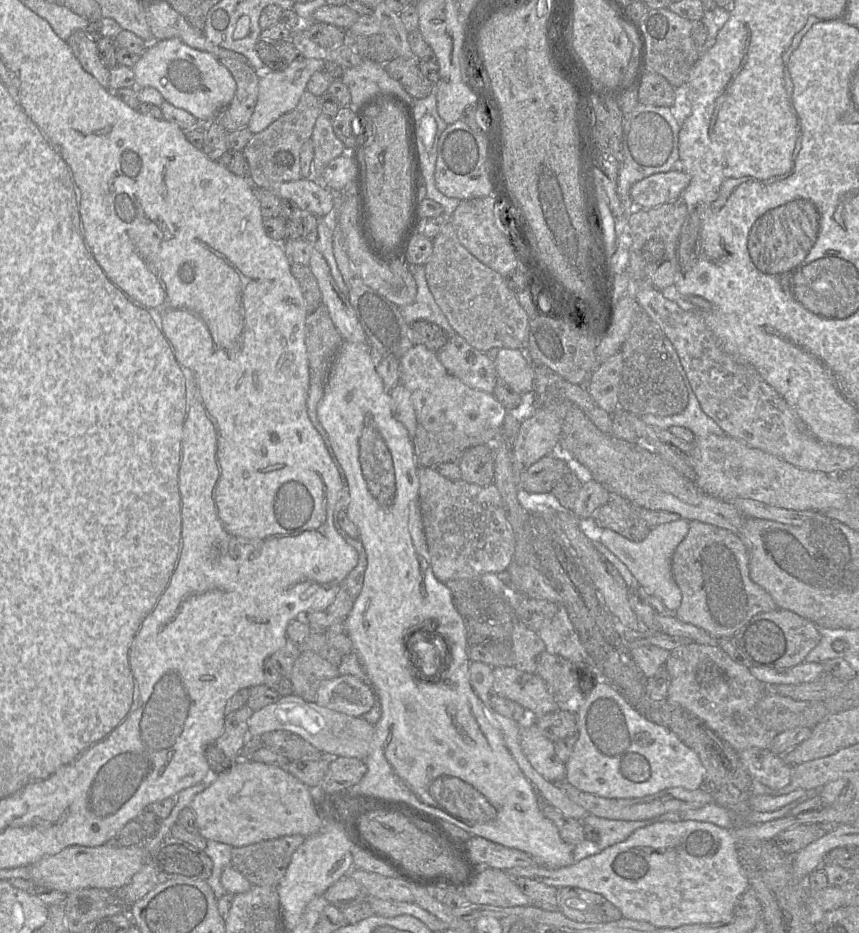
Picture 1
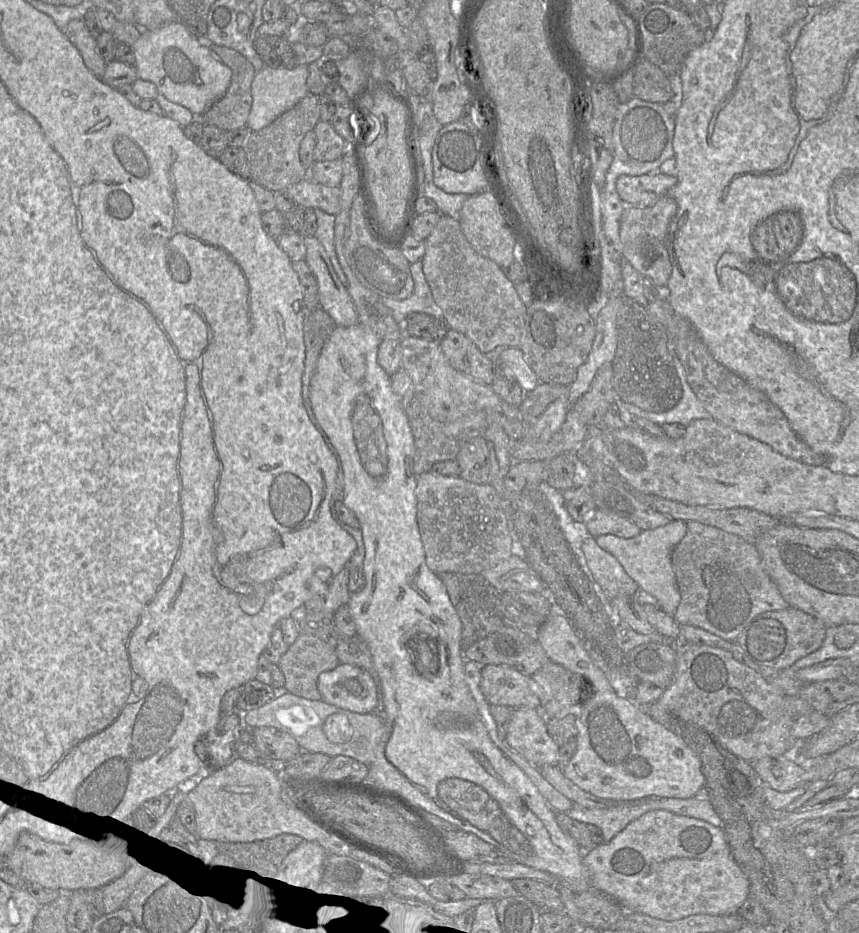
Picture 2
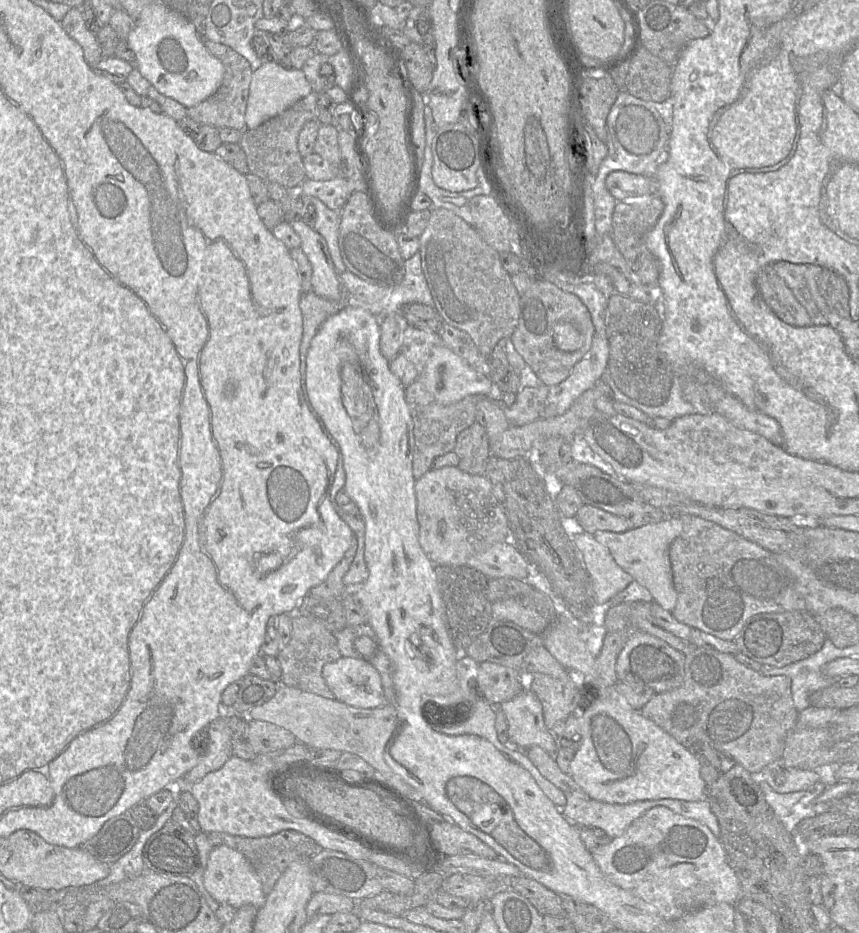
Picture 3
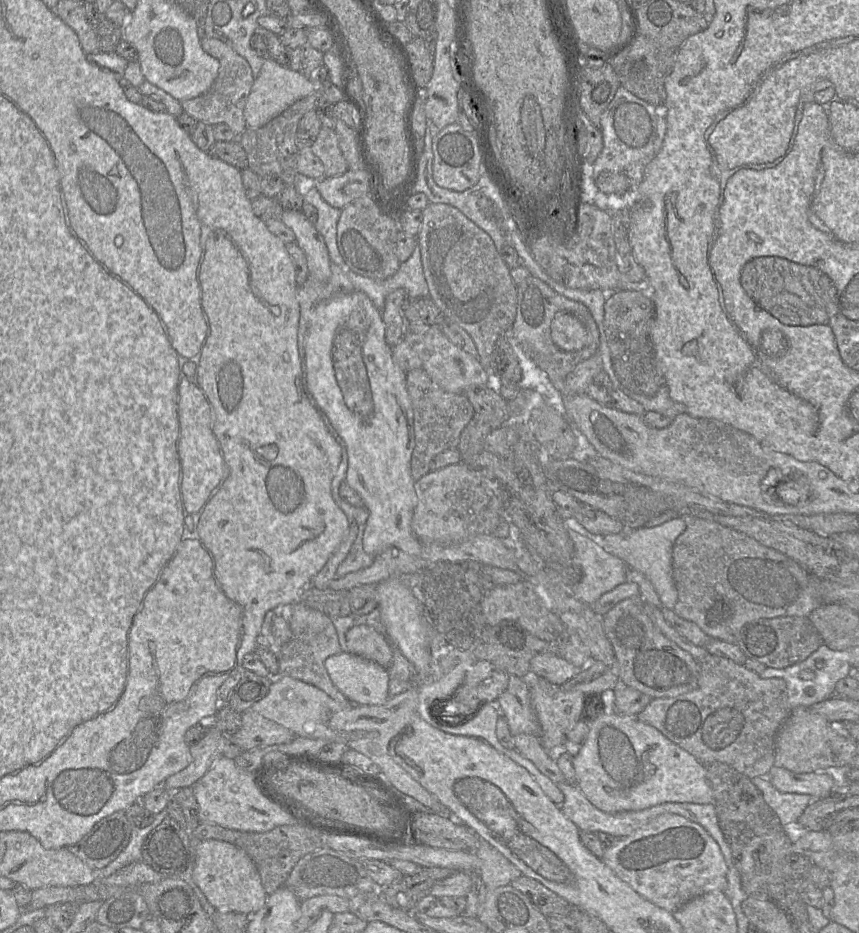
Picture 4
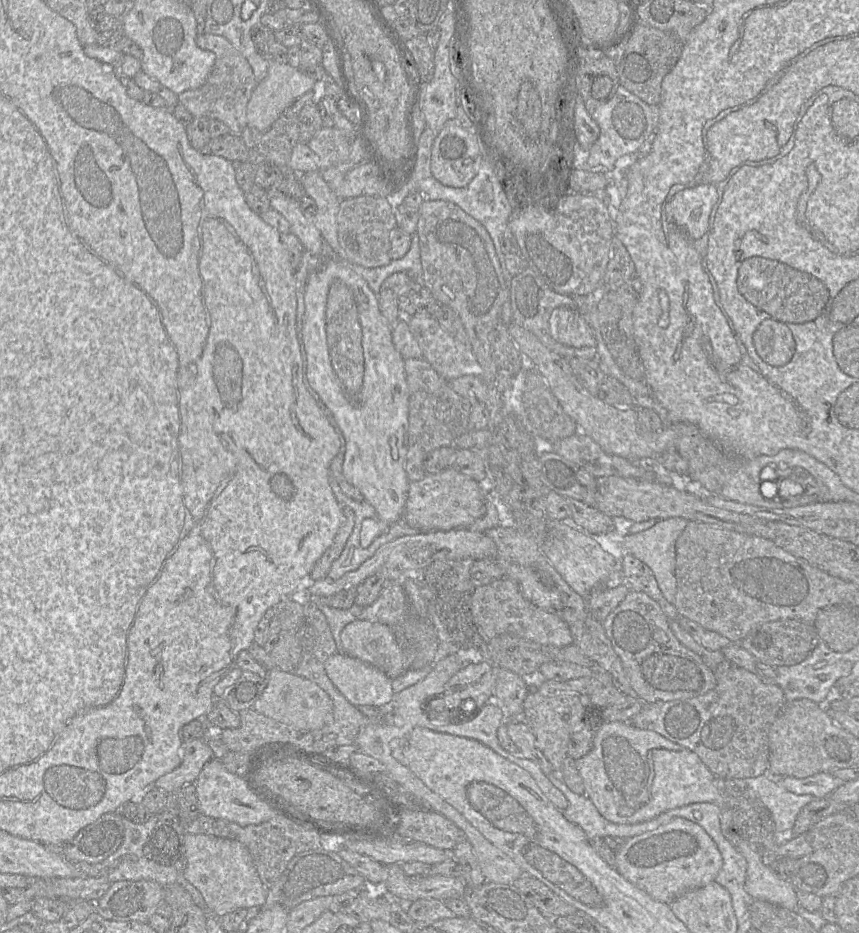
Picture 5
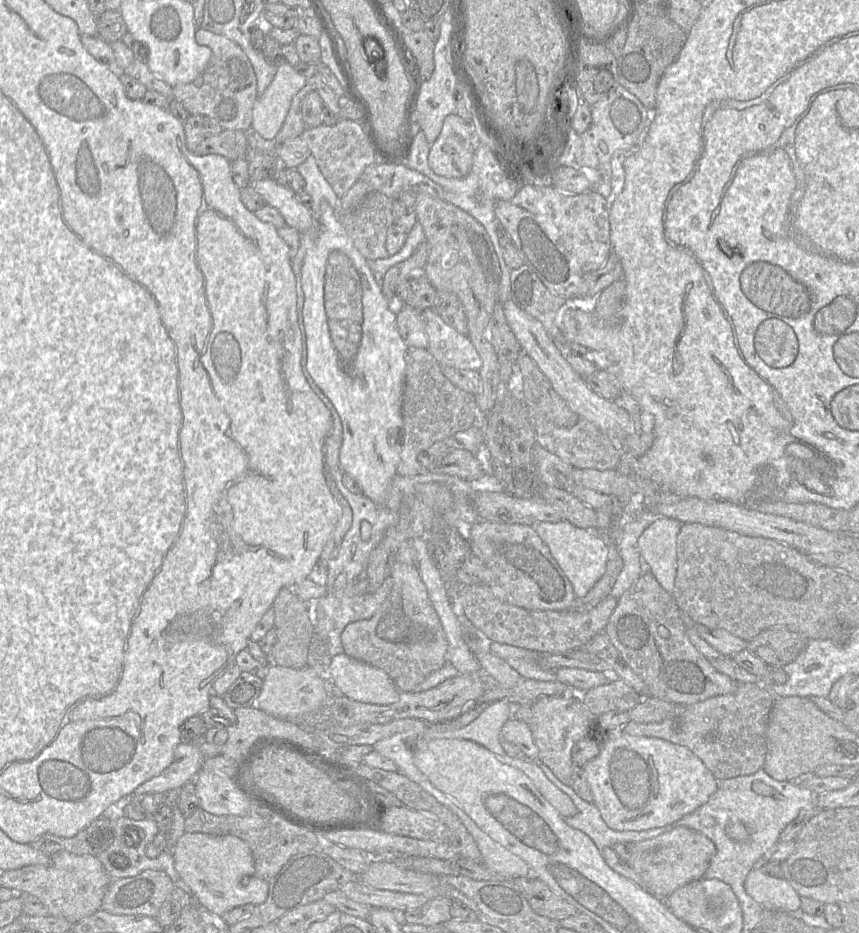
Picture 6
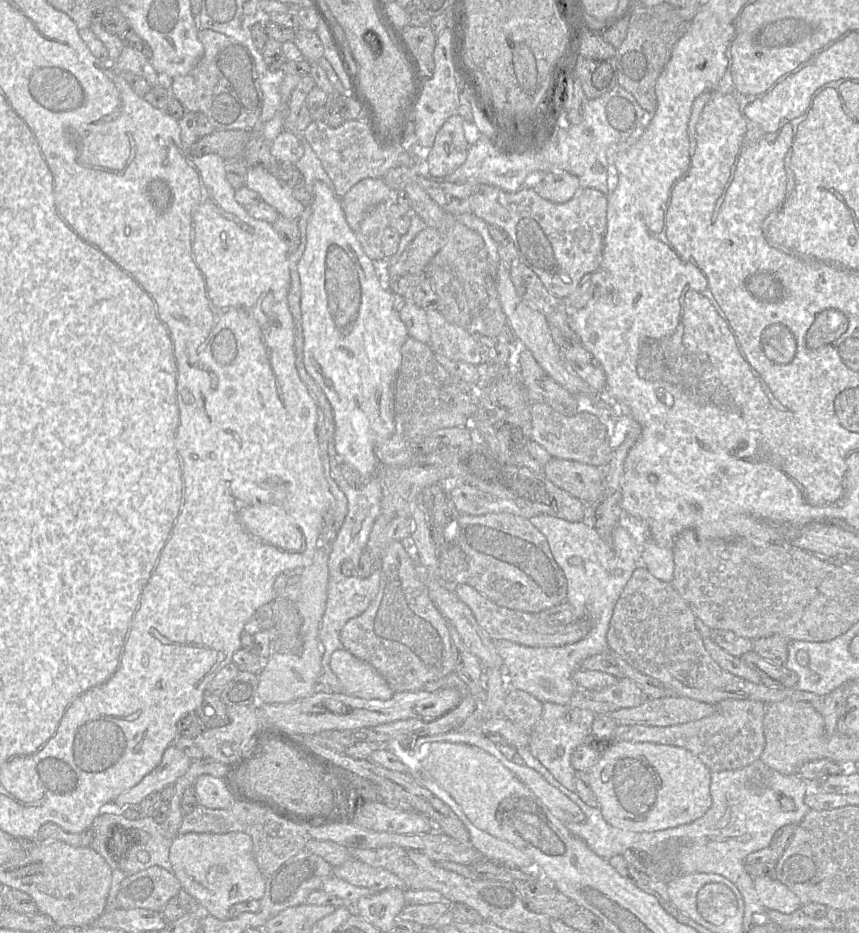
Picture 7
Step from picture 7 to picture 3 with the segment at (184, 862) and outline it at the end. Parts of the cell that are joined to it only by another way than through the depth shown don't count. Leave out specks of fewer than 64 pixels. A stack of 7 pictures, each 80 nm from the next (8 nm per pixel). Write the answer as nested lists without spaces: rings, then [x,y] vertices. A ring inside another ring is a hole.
[[[226,845],[213,846],[204,869],[203,883],[219,904],[228,904],[235,909],[244,905],[260,908],[265,902],[262,884],[249,860],[241,852]]]

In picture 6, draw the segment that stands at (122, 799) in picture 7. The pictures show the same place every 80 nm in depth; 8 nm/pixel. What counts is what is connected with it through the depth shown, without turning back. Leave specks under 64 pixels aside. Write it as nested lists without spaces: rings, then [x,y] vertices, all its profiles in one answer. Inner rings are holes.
[[[181,741],[175,748],[172,763],[159,775],[139,785],[132,797],[180,789],[187,782],[194,780],[202,768],[204,759],[201,751],[190,741]]]

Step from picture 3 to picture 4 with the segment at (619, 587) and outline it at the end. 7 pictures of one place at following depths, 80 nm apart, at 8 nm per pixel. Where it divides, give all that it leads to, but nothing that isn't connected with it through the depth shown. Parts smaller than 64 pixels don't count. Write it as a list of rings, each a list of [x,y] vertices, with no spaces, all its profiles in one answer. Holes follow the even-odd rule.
[[[568,528],[567,532],[574,543],[574,563],[582,568],[582,578],[572,585],[573,596],[590,605],[597,601],[603,594],[613,590],[625,582],[634,582],[639,586],[640,596],[644,603],[650,603],[659,609],[665,608],[648,578],[641,572],[628,568],[617,556],[606,551],[590,538]]]

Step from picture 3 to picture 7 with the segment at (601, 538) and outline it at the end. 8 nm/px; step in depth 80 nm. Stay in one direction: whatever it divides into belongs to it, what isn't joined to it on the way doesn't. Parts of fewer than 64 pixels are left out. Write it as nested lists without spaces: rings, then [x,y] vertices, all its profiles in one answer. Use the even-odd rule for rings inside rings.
[[[649,538],[640,550],[640,560],[655,578],[672,583],[674,576],[673,547],[661,547]]]

